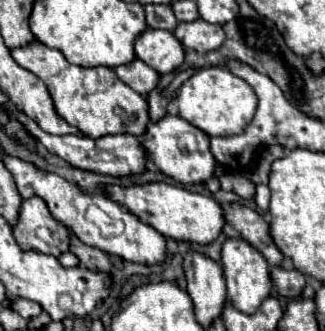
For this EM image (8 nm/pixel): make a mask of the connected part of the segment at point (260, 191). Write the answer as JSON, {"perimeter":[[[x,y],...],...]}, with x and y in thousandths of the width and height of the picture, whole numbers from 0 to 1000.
{"perimeter":[[[794,556],[788,562],[788,616],[806,628],[806,634],[825,634],[825,610],[831,610],[831,568],[818,556]]]}

